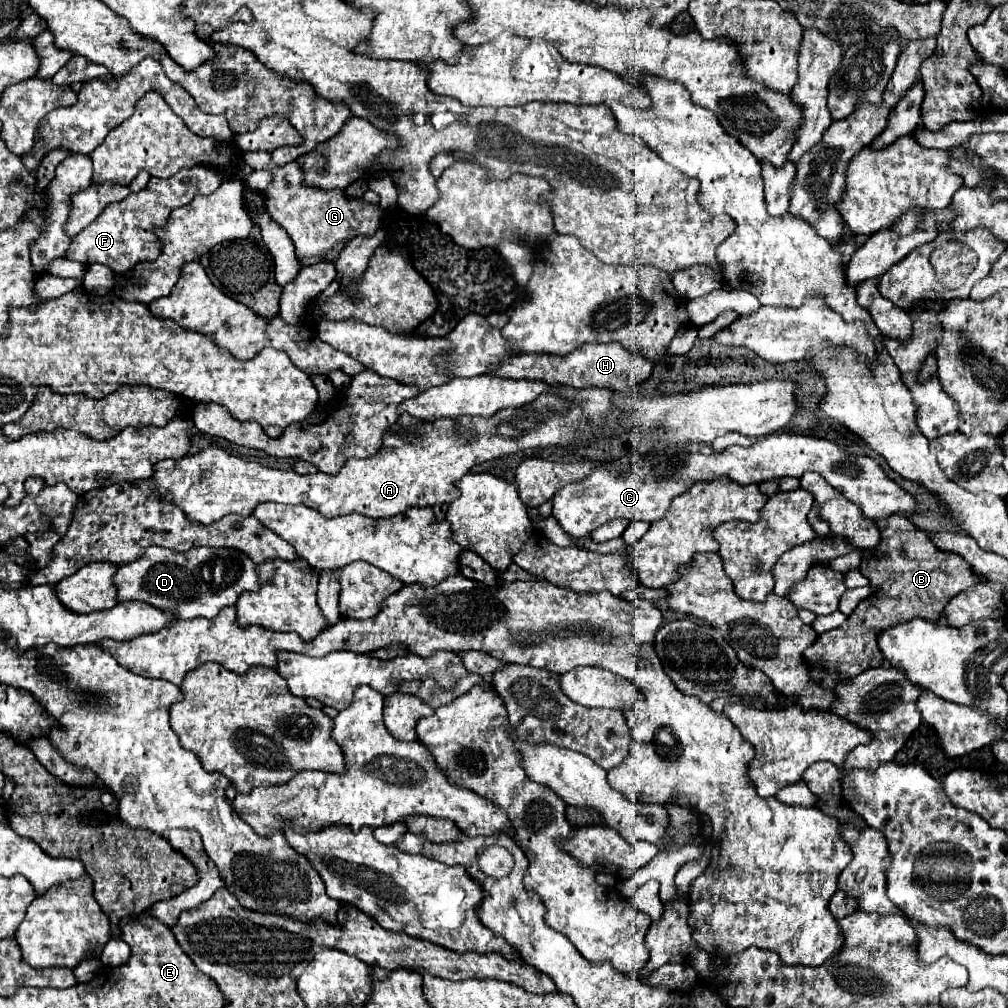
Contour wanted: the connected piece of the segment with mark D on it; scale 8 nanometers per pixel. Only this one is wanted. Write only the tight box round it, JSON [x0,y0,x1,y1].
[116,546,260,620]

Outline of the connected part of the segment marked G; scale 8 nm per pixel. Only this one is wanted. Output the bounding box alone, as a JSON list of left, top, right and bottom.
[244,152,384,258]

